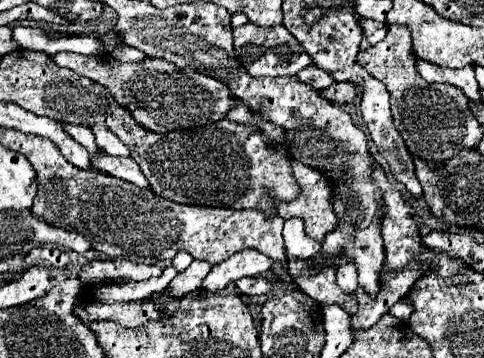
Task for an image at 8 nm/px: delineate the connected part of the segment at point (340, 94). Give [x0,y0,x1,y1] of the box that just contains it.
[320,83,356,105]

